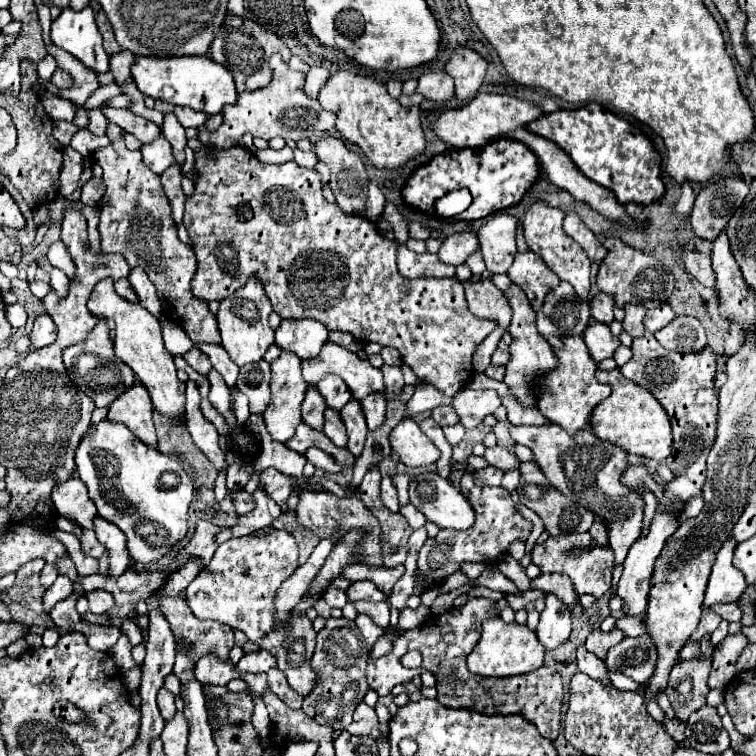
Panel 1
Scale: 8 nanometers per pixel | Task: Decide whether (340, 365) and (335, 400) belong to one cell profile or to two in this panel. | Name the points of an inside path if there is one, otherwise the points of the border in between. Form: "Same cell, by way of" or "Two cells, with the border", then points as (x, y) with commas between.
Two cells, with the border (315, 385), (325, 375), (338, 375), (349, 386), (353, 398)

